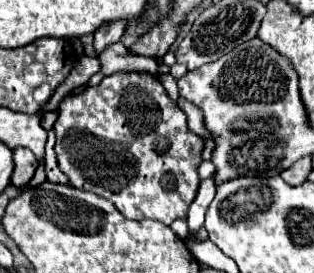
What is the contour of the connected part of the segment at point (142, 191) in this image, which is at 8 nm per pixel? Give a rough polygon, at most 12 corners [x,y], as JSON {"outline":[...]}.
{"outline":[[151,73],[63,99],[59,169],[127,219],[185,219],[205,139]]}

